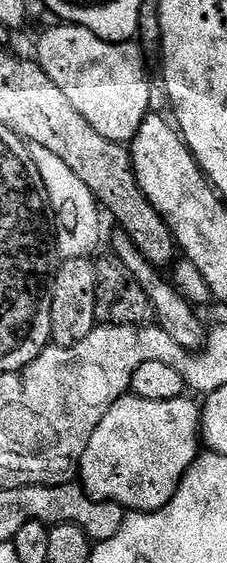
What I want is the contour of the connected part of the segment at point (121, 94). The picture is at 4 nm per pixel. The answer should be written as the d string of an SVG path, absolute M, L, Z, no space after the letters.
M56 25L60 26L50 27L36 46L38 65L62 88L62 96L90 120L94 132L102 132L106 140L131 143L152 102L152 86L144 71L145 51L132 42L104 42L81 26Z

